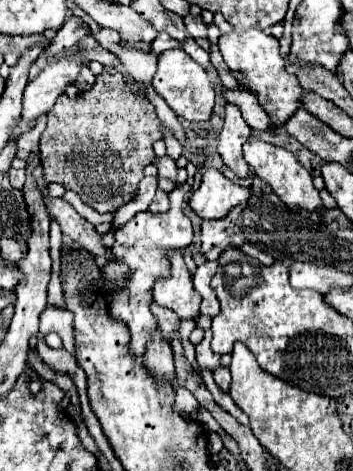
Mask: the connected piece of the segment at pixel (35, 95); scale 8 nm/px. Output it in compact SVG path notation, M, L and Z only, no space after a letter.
M96 47L96 49L78 49L74 55L70 57L58 57L58 61L54 63L48 63L42 73L34 79L34 81L28 81L26 85L26 91L24 91L24 109L22 109L22 119L28 121L28 123L36 123L36 117L44 111L50 111L58 99L60 93L66 93L66 87L68 85L74 85L74 81L78 79L80 75L80 67L82 65L88 65L90 61L102 61L106 63L106 67L112 67L118 69L123 75L128 83L134 83L134 79L128 75L126 69L119 59L116 59L110 51L102 49L102 47Z

